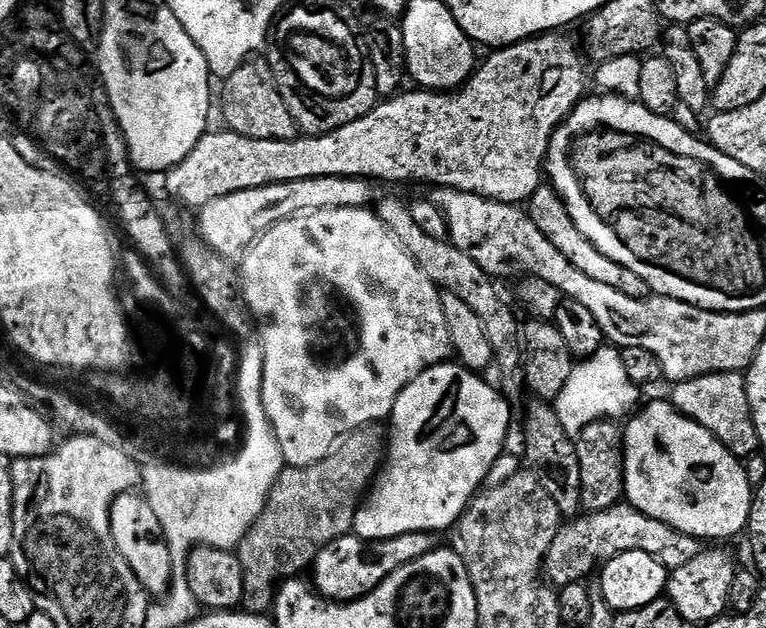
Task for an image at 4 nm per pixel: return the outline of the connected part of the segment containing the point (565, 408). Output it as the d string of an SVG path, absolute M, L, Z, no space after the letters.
M601 346L595 354L573 365L570 378L556 397L554 407L562 428L568 436L575 438L594 421L620 420L624 414L629 415L641 403L640 392L641 387L626 373L621 351L614 346Z

